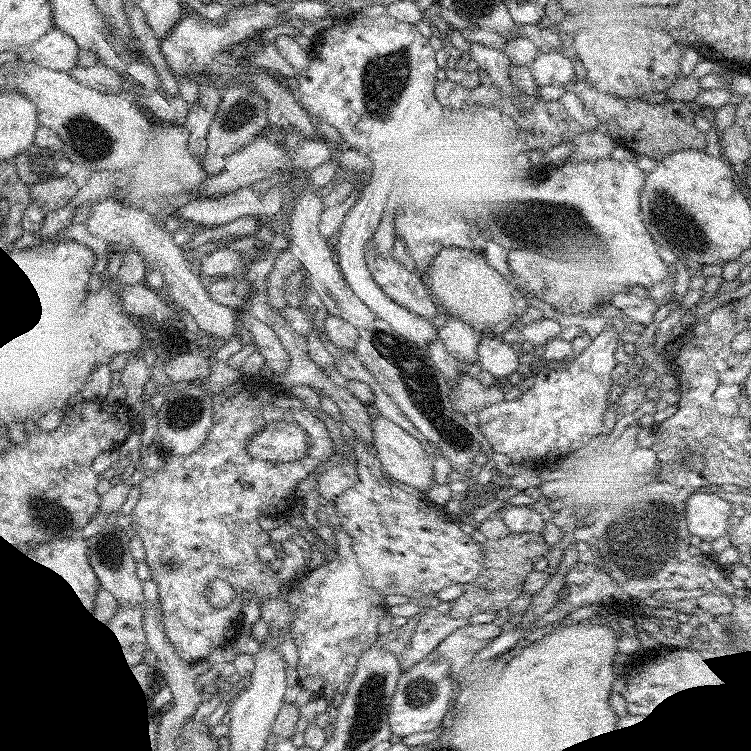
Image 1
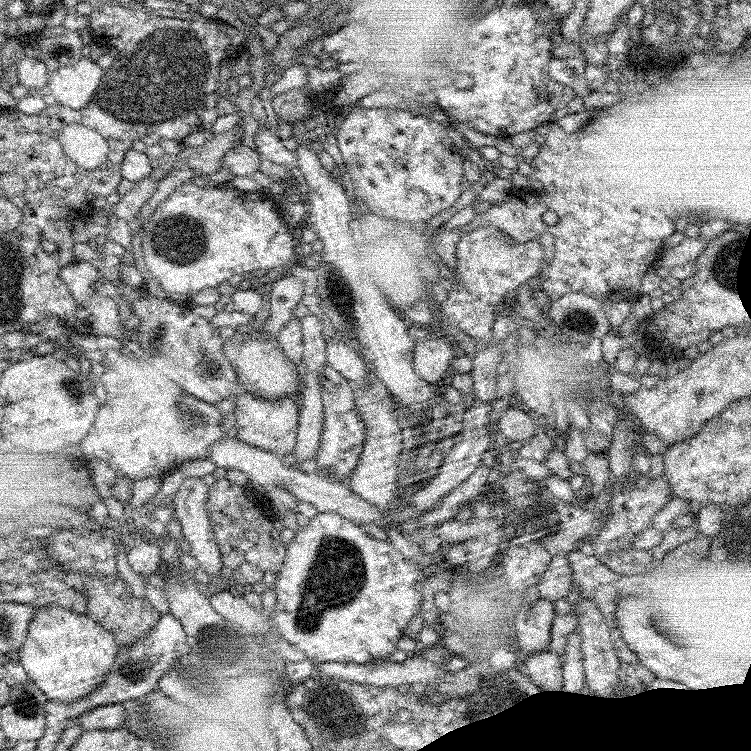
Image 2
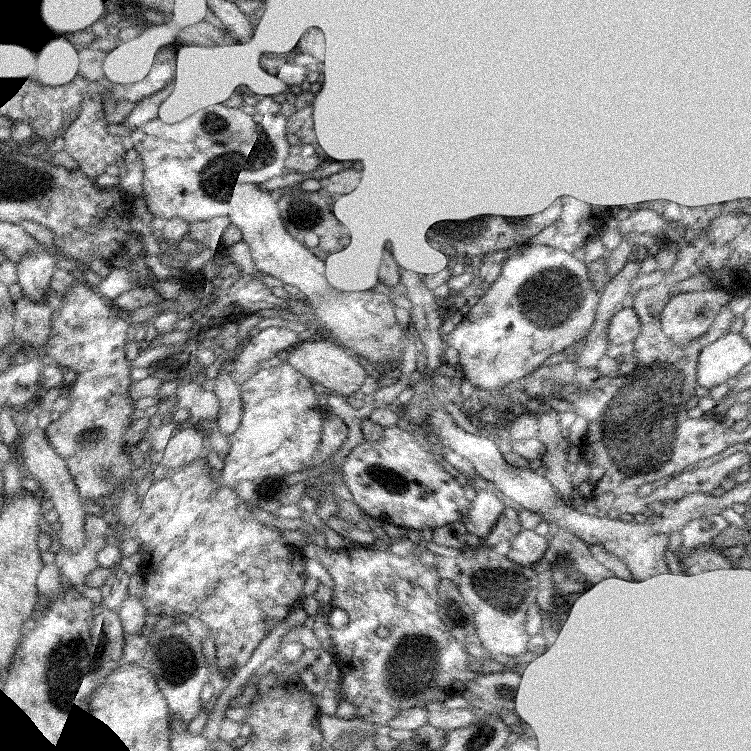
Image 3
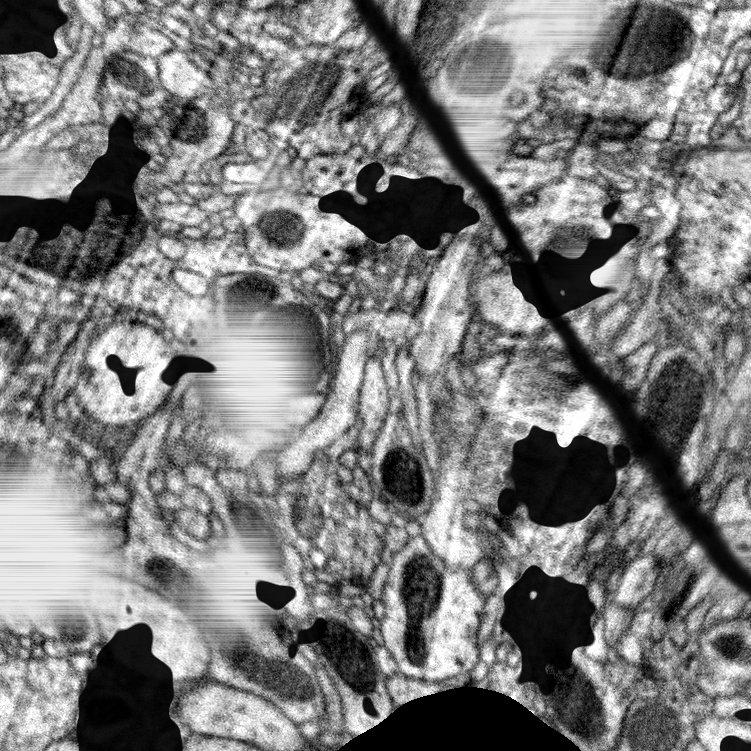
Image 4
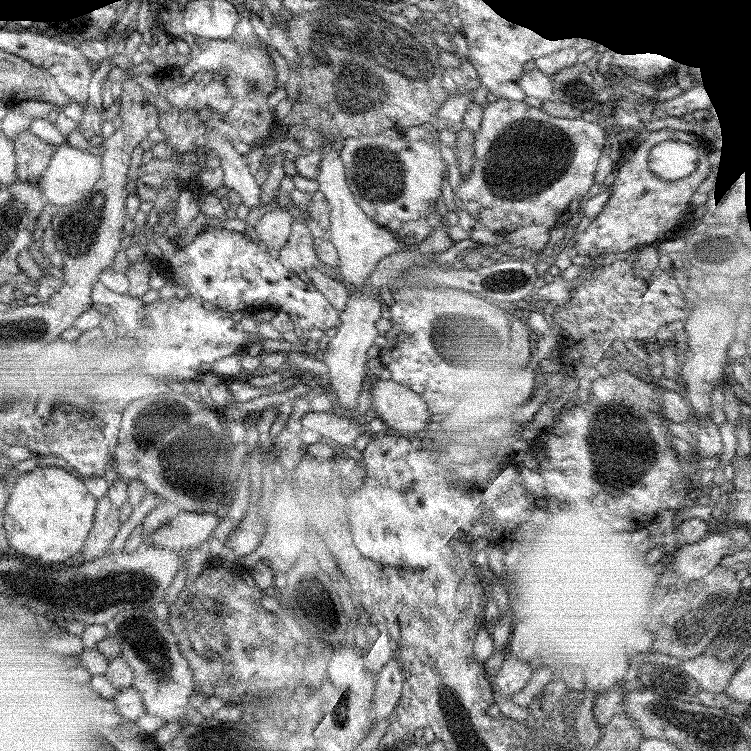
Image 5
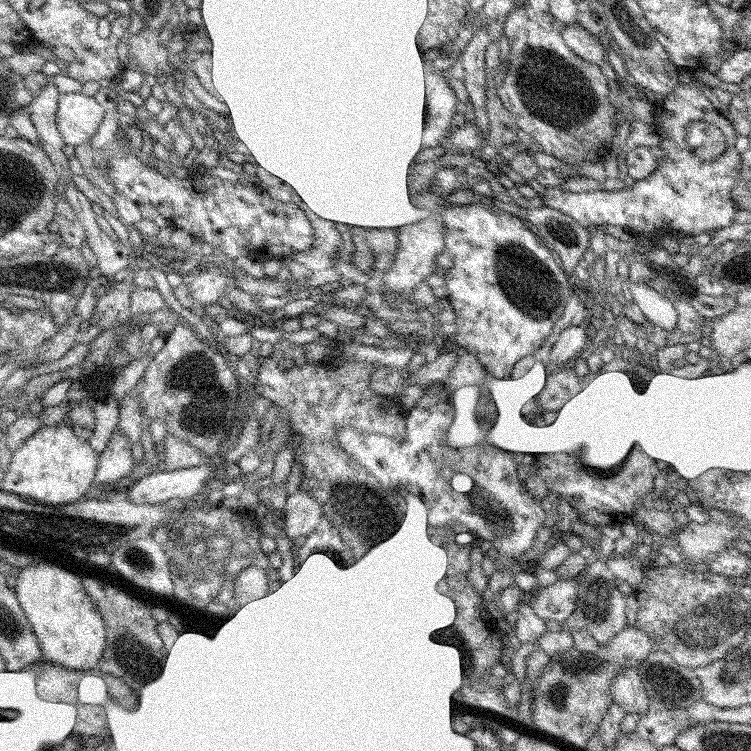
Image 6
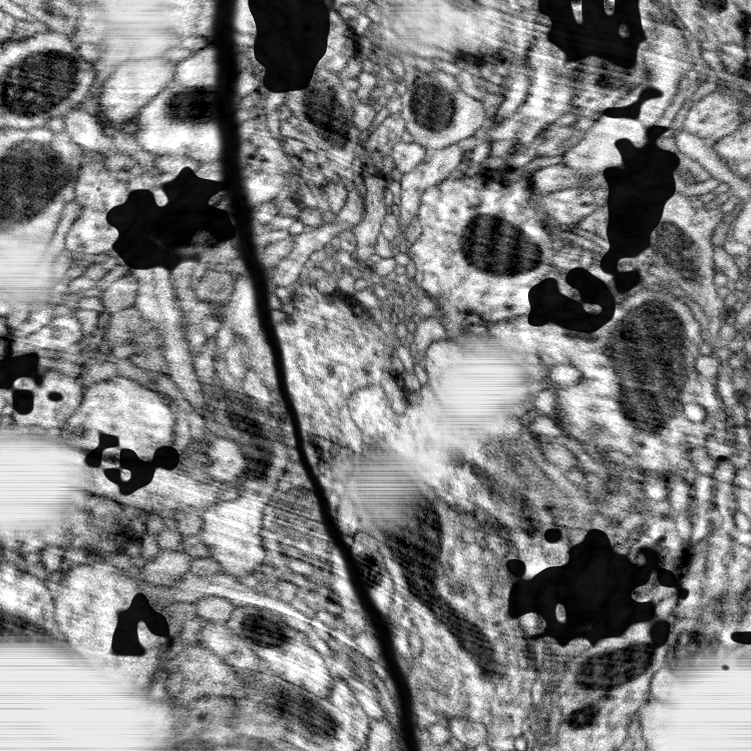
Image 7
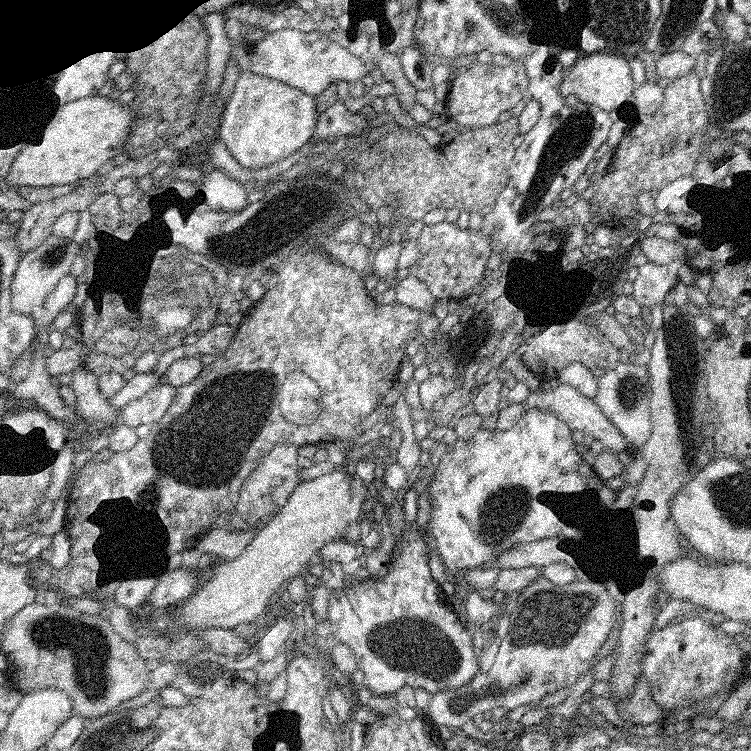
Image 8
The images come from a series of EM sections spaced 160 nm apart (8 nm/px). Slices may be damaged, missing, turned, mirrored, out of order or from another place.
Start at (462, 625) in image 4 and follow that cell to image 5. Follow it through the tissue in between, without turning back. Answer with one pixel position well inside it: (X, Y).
(342, 716)

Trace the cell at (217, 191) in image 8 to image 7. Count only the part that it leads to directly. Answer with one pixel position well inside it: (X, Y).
(227, 459)

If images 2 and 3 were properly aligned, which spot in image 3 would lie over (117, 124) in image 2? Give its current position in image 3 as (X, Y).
(653, 358)

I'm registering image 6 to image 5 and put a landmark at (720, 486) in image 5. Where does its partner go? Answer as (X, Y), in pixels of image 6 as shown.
(692, 490)

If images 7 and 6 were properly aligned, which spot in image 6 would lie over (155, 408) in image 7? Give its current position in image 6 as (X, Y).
(78, 453)

